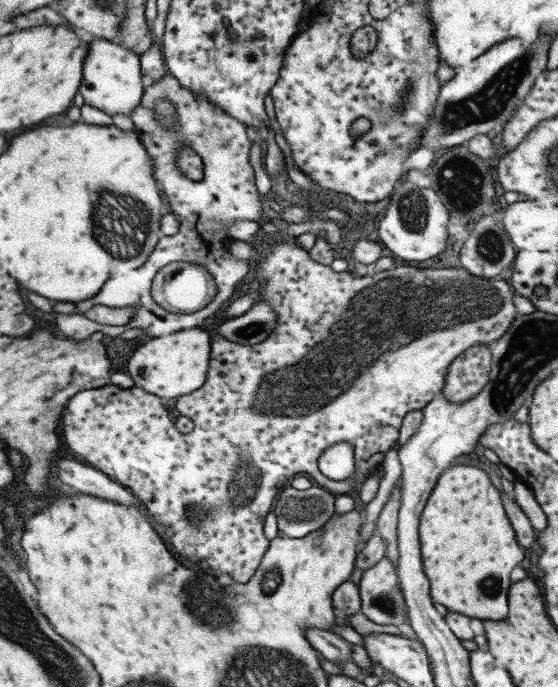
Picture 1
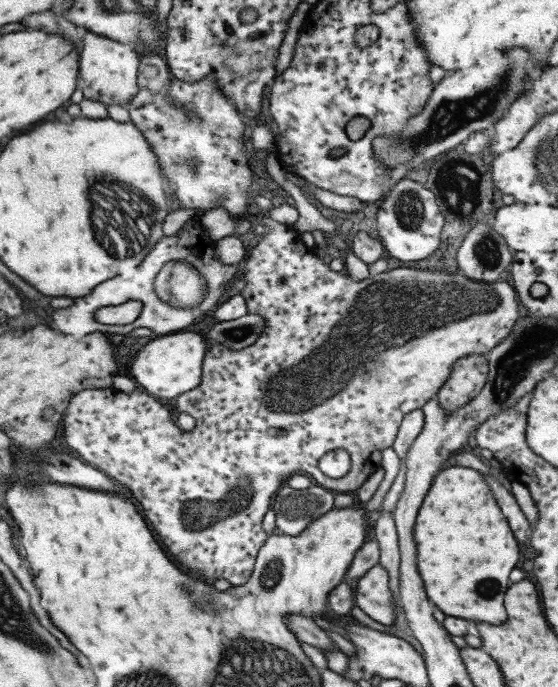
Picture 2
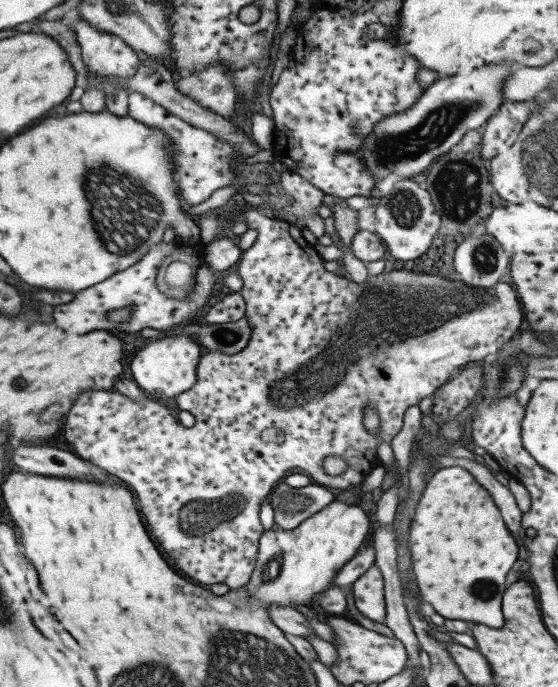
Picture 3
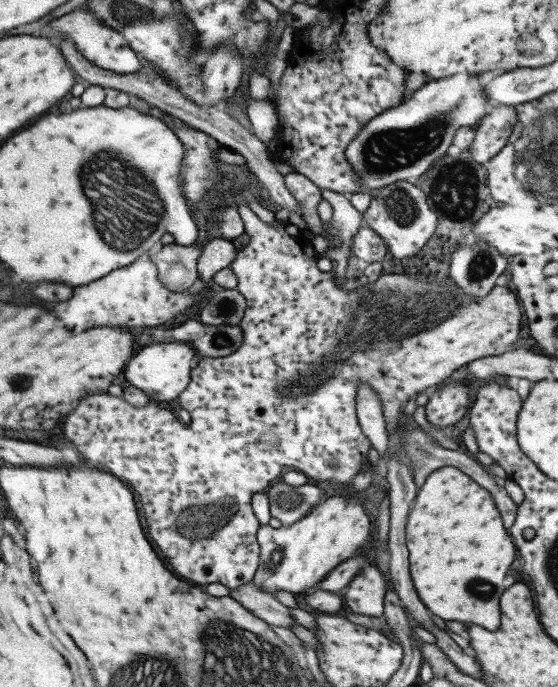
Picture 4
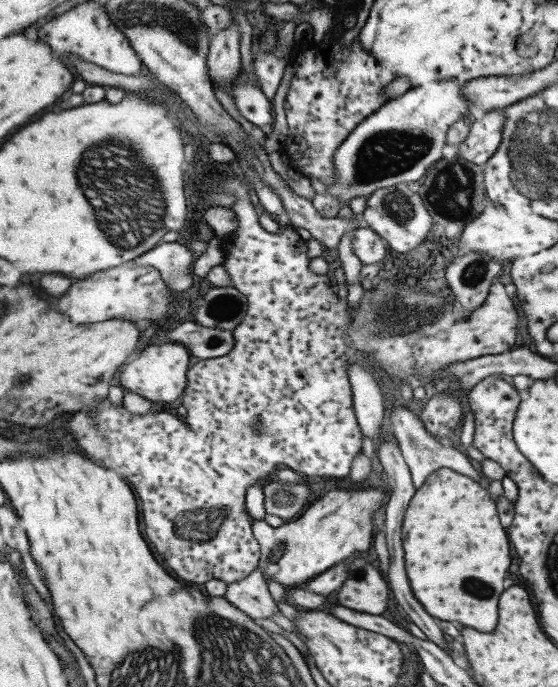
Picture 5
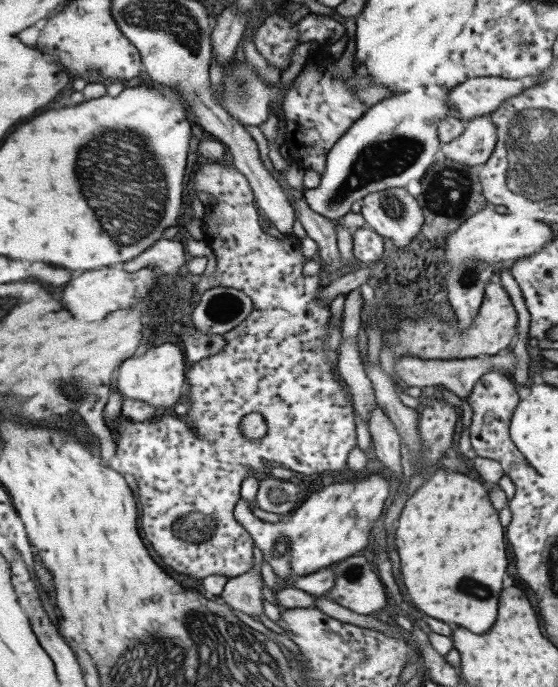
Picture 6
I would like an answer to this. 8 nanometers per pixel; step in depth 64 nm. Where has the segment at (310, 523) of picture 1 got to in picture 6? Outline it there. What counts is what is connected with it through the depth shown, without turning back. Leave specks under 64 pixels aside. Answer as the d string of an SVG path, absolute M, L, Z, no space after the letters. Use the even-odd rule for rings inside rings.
M266 477L257 484L255 500L259 509L282 515L291 512L303 499L289 481Z

